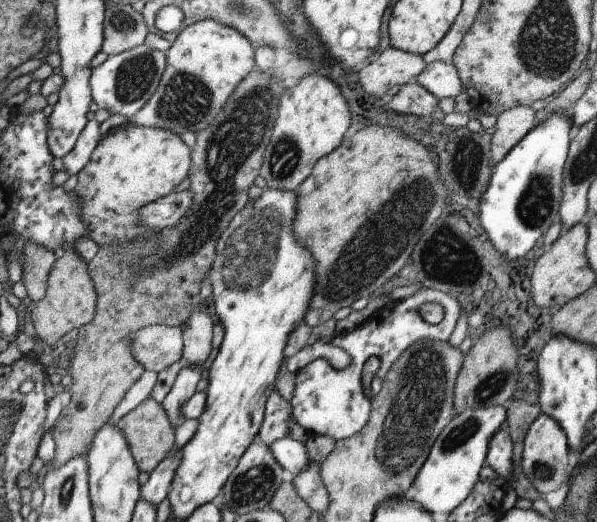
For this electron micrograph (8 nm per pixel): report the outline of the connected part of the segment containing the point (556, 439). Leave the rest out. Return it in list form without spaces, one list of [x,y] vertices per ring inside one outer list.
[[[541,413],[530,424],[522,444],[522,455],[519,461],[522,473],[532,488],[541,495],[548,494],[548,492],[560,488],[564,482],[571,480],[571,476],[576,470],[576,461],[572,460],[568,453],[564,432],[556,424],[556,420],[552,420],[550,416]]]

